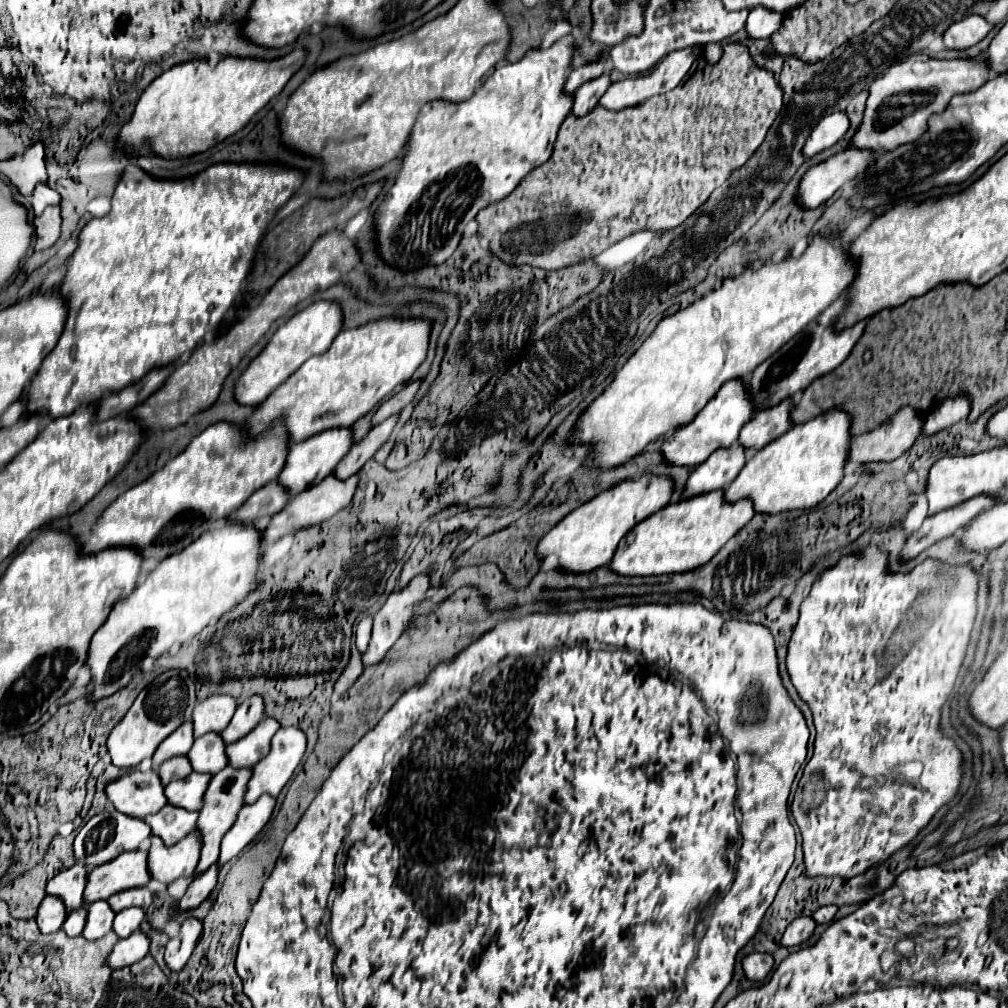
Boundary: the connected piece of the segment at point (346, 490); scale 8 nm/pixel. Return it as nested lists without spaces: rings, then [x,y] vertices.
[[[359,473],[351,475],[349,479],[341,481],[337,479],[335,475],[329,475],[327,479],[319,481],[317,485],[311,485],[307,489],[303,489],[303,493],[297,493],[283,511],[279,511],[277,515],[273,515],[269,527],[265,529],[263,533],[263,539],[265,543],[273,543],[277,541],[279,537],[291,533],[291,531],[297,531],[297,529],[305,529],[305,527],[311,527],[311,525],[317,525],[317,523],[323,523],[327,519],[331,519],[333,515],[337,515],[339,511],[343,511],[345,507],[351,505],[353,501],[353,495],[357,491],[357,485],[359,485]]]

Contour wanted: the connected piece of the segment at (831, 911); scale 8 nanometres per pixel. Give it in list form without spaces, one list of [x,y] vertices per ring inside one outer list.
[[[825,905],[825,907],[819,907],[815,913],[813,913],[813,919],[817,923],[831,923],[833,917],[837,913],[837,907],[835,905]]]

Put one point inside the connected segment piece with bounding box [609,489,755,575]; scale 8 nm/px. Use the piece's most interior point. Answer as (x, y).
(682, 536)

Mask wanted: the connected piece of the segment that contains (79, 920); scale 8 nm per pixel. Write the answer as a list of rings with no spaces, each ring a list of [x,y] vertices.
[[[81,907],[81,909],[75,909],[75,911],[69,911],[67,913],[67,919],[63,923],[63,929],[69,937],[79,937],[83,933],[83,925],[87,921],[87,909]]]

